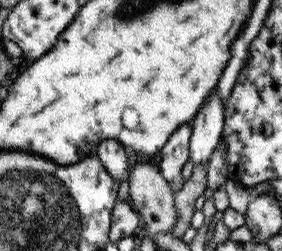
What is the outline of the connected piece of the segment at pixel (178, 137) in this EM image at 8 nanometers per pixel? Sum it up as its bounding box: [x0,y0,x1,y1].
[156,122,191,182]

